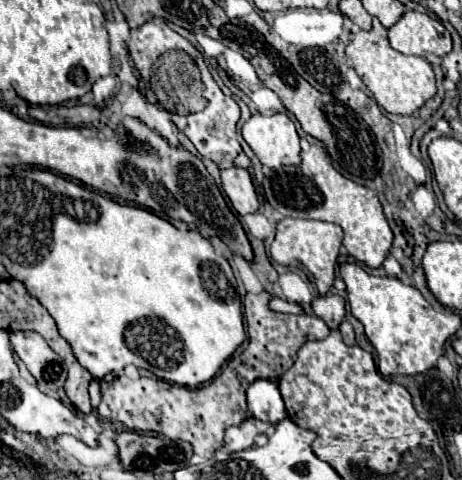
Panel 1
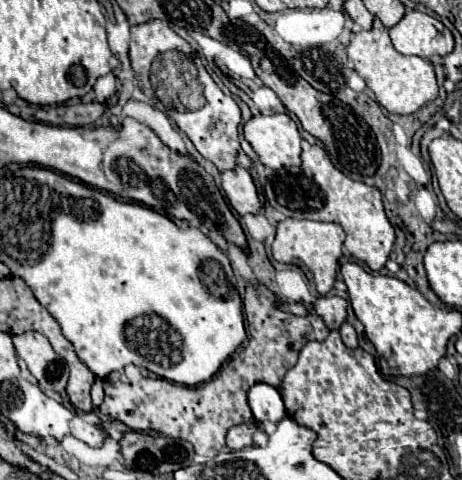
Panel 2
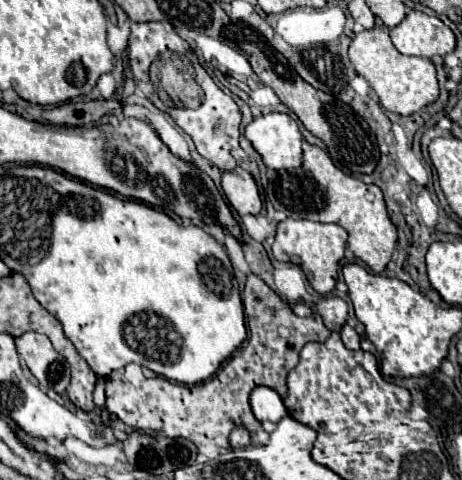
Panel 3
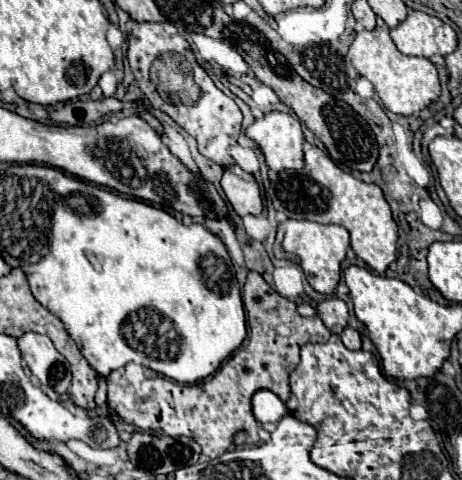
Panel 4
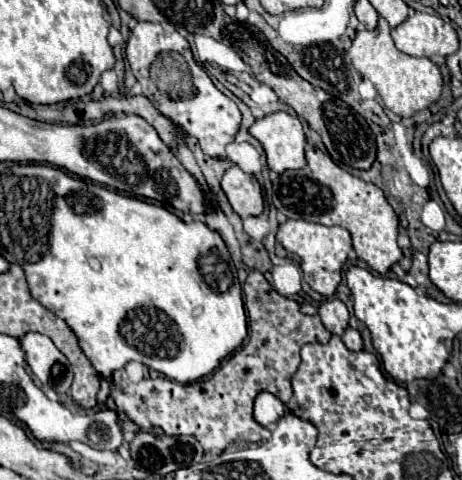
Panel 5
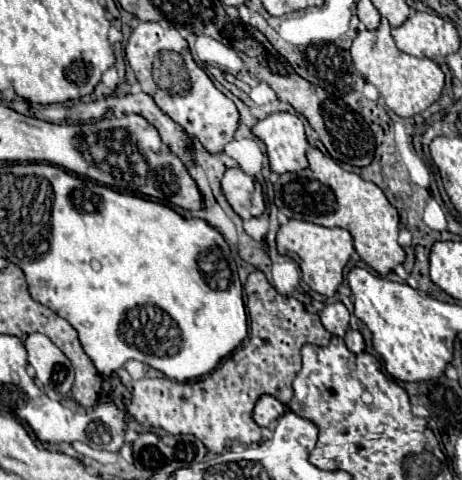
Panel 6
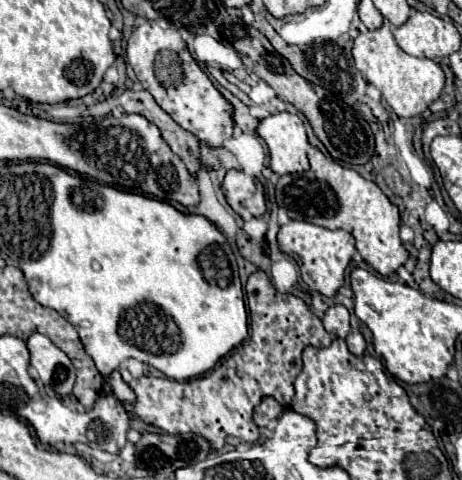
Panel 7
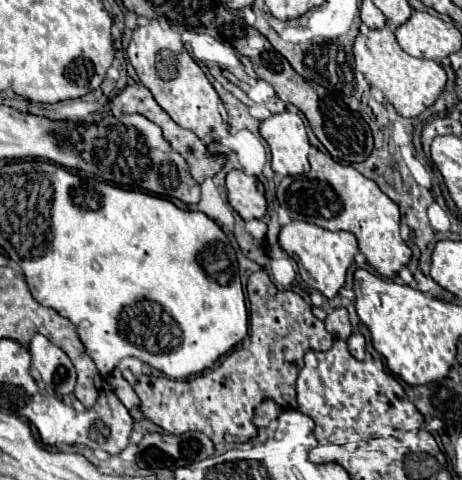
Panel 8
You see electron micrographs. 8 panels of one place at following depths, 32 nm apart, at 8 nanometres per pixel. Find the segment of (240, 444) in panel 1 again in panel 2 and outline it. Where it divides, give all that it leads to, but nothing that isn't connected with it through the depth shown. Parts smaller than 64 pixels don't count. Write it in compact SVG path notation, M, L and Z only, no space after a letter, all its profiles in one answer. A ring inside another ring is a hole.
M258 420L232 426L228 430L228 434L226 434L226 448L230 452L234 452L234 450L242 450L242 448L250 446L252 444L252 436L254 436L256 430L264 430L262 422L258 422Z

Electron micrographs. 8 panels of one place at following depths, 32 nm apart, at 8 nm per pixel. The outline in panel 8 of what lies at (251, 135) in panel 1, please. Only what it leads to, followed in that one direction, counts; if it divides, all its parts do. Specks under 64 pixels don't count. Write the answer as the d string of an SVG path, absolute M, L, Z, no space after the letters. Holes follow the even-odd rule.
M274 114L260 124L260 136L268 142L272 154L272 170L280 176L308 172L310 142L304 122L298 114Z

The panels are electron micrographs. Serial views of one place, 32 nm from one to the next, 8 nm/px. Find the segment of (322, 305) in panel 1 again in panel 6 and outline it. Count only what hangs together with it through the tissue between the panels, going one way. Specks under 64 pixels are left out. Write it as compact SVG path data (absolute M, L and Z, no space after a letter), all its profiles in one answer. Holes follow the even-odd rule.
M332 302L332 304L324 304L324 308L320 310L320 320L330 334L344 336L348 330L350 314L342 302Z

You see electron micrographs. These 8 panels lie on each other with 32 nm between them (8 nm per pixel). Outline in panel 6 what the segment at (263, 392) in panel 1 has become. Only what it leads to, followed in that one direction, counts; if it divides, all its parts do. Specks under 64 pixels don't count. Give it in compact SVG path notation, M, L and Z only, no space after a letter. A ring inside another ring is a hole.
M262 394L254 406L254 422L258 426L268 426L270 422L278 420L284 412L286 412L286 406L280 400L276 400L270 394Z

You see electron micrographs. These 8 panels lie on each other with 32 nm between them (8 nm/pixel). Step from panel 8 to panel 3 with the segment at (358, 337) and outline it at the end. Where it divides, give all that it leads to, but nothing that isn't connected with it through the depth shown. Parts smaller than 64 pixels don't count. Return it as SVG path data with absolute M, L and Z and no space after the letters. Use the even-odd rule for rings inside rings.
M344 324L342 330L340 330L340 334L342 334L342 342L344 342L346 348L350 348L350 350L360 348L360 338L358 338L358 334L356 334L356 330L352 326Z

